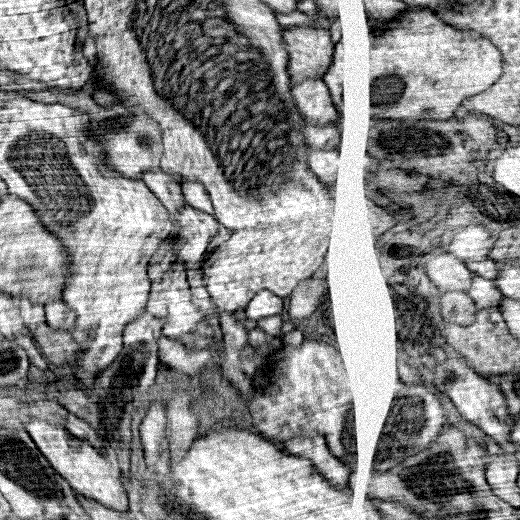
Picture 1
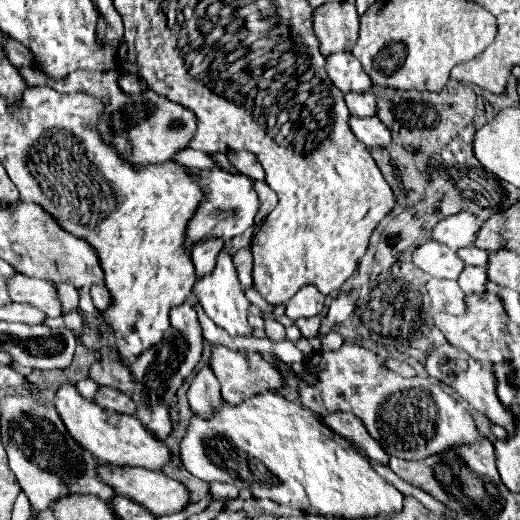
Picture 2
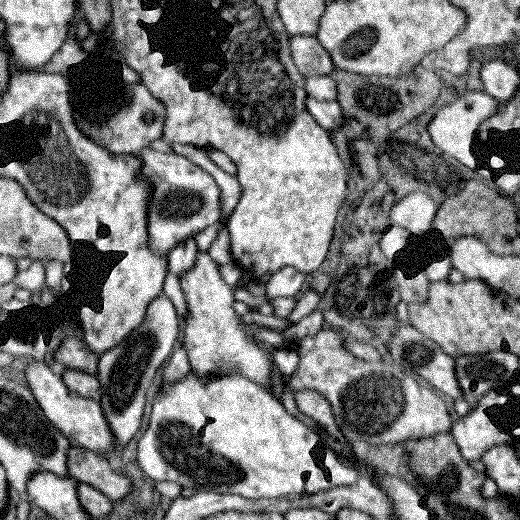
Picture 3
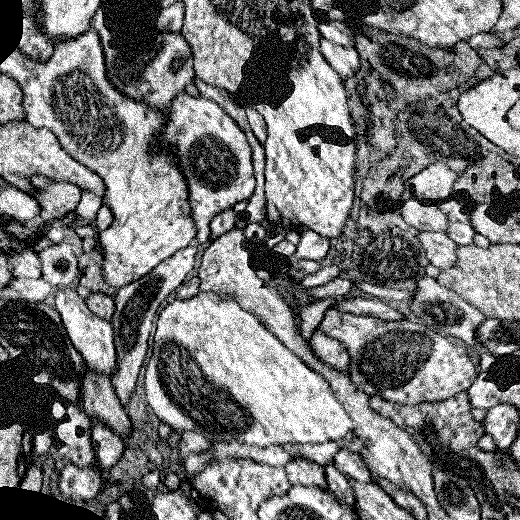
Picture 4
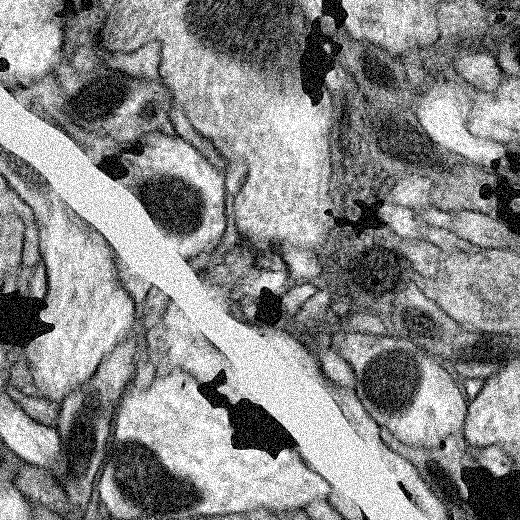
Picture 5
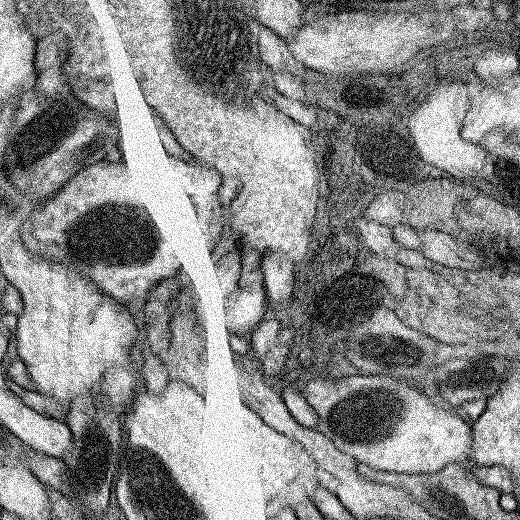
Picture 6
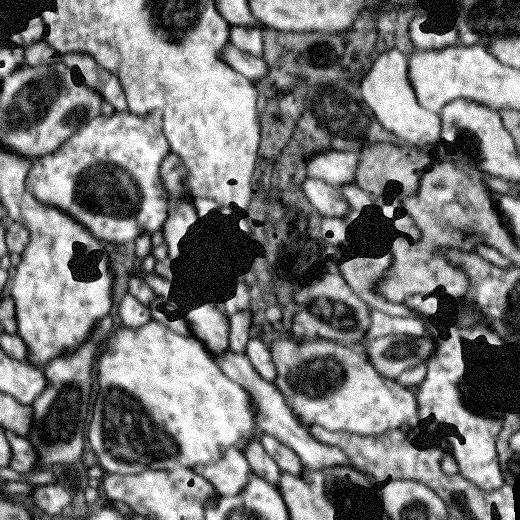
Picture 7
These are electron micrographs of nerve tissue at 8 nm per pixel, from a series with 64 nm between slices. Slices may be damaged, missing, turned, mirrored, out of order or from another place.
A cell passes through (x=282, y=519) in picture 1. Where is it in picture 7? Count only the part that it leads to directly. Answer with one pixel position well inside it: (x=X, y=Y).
(x=161, y=402)

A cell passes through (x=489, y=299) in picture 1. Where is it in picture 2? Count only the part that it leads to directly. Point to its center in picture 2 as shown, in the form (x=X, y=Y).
(x=473, y=280)

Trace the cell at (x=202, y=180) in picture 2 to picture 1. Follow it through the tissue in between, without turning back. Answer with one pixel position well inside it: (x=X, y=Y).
(x=195, y=229)

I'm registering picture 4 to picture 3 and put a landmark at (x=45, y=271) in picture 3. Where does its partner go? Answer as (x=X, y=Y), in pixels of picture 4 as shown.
(x=83, y=215)

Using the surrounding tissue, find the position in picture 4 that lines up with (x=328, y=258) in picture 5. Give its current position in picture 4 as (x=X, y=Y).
(x=334, y=240)

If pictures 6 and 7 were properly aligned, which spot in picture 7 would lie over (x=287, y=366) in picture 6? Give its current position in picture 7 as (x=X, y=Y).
(x=254, y=320)

